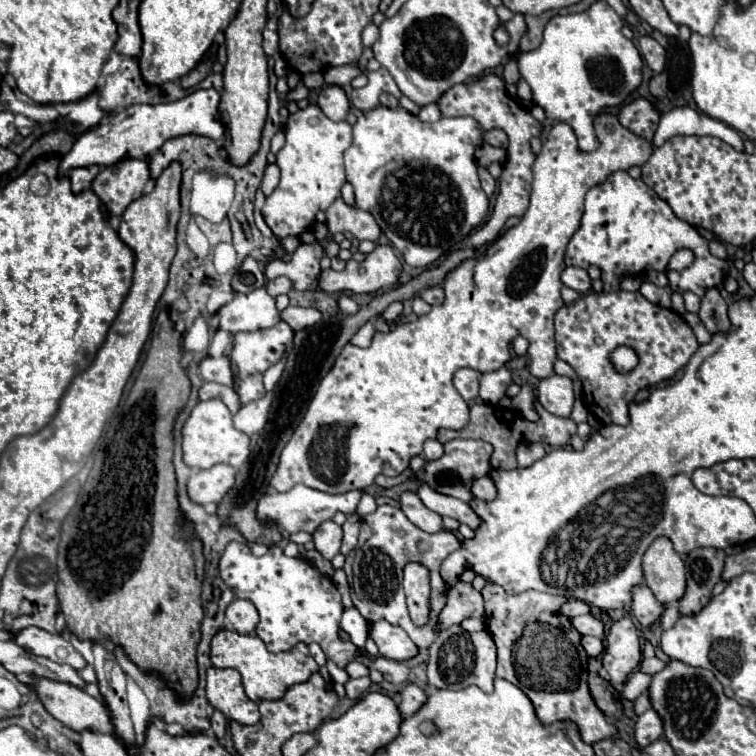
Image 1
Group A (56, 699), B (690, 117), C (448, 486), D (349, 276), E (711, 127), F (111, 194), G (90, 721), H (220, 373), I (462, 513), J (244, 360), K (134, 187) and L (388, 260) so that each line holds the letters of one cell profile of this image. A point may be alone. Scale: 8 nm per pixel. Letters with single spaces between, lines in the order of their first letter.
A G
B E
C
D L
F K
H
I
J

